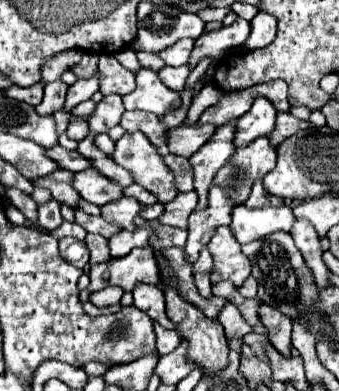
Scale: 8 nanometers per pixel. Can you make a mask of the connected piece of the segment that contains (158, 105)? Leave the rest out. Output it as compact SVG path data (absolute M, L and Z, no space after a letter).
M141 68L137 72L135 90L123 96L125 110L145 110L155 116L171 112L171 104L175 100L179 100L179 94L175 90L167 90L159 76L149 68Z

